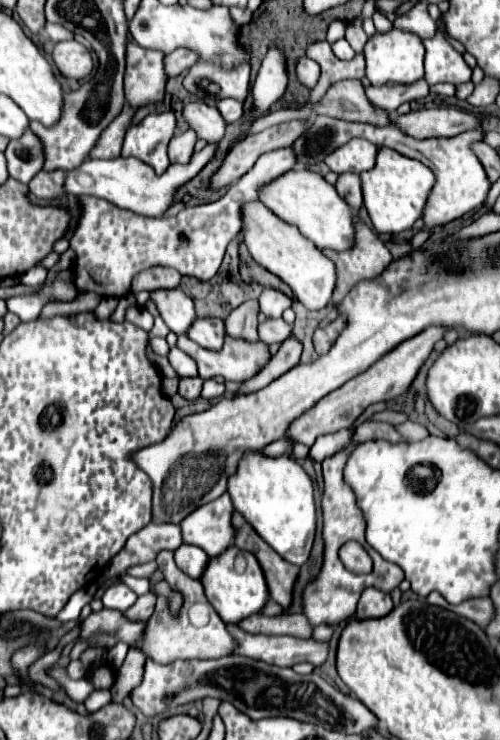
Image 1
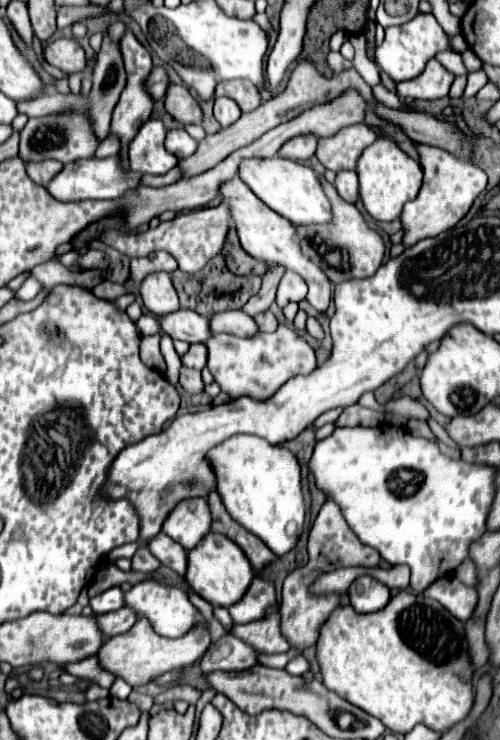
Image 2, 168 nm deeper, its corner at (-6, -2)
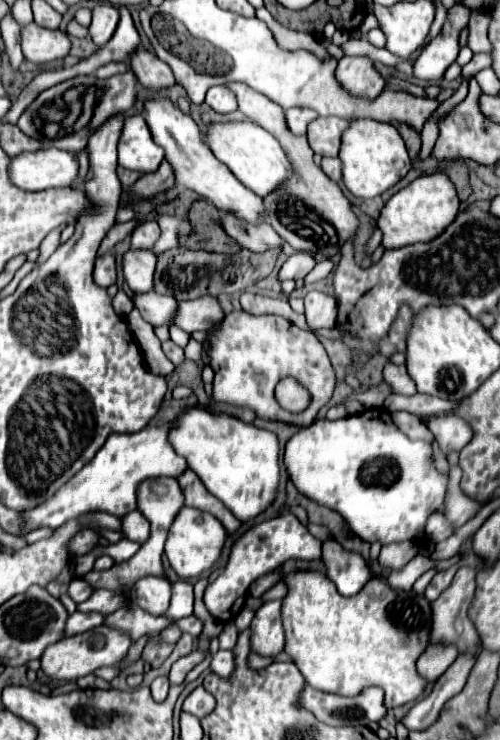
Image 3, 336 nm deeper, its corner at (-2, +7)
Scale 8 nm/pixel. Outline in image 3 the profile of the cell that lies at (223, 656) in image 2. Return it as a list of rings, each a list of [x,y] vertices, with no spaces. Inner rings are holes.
[[[192,651],[190,655],[178,659],[178,661],[172,665],[170,673],[168,673],[168,681],[170,681],[170,685],[180,685],[180,683],[184,683],[186,673],[188,673],[198,661],[202,661],[202,659],[204,659],[204,655],[198,653],[198,651]]]

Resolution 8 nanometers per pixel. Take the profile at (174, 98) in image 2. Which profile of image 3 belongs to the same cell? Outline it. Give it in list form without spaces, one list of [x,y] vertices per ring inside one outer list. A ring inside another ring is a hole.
[[[138,47],[134,51],[134,57],[130,59],[130,69],[138,77],[138,83],[152,89],[162,89],[168,85],[174,85],[174,77],[168,65],[164,65],[154,53],[148,53],[144,47]]]

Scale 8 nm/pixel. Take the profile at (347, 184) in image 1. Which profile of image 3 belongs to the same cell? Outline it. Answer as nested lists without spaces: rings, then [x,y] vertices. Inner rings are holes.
[[[324,157],[322,163],[320,163],[320,167],[322,167],[322,171],[324,171],[332,181],[340,181],[340,179],[342,179],[342,161],[340,161],[338,157],[336,157],[336,159]]]

